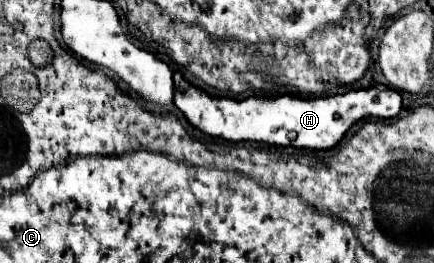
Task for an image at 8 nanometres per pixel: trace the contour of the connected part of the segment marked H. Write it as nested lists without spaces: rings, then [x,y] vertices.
[[[175,73],[175,107],[187,117],[187,121],[199,131],[221,137],[227,141],[263,141],[281,147],[301,147],[301,149],[331,149],[335,147],[347,129],[361,119],[393,119],[403,109],[401,93],[389,89],[387,85],[373,85],[369,89],[347,91],[343,95],[319,97],[319,99],[299,99],[293,95],[281,95],[275,99],[247,97],[243,101],[233,101],[227,97],[209,97],[187,83],[181,73]]]

